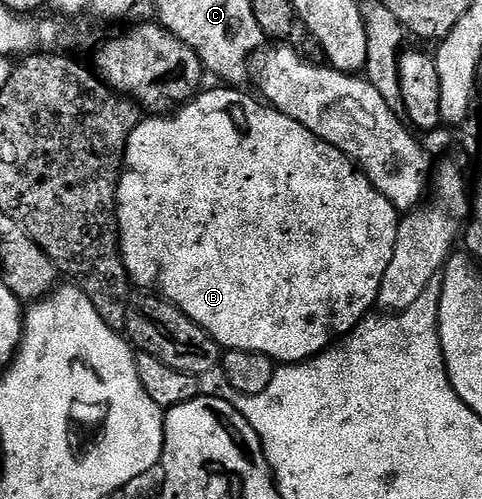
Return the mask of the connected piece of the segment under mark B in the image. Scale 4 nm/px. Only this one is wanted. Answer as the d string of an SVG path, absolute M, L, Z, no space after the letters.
M219 85L216 91L206 91L204 90L196 95L190 103L182 104L170 117L144 118L137 125L137 129L131 131L131 136L127 142L127 156L123 158L125 170L119 176L119 198L117 200L119 253L123 256L123 264L127 266L127 273L131 277L132 284L139 286L140 283L143 289L151 289L154 288L151 286L156 283L160 287L158 290L161 292L162 298L166 299L168 303L173 303L175 306L180 307L197 326L211 334L212 339L219 344L220 348L227 351L261 353L265 357L274 359L276 364L279 365L304 363L307 359L313 359L316 355L326 351L340 337L348 335L376 306L379 290L381 289L381 277L385 277L385 269L389 269L389 261L393 261L393 249L397 245L397 229L399 228L399 220L401 218L400 212L395 210L395 206L367 180L367 176L346 155L342 155L333 145L321 141L321 137L309 133L309 129L305 129L305 125L293 121L293 117L285 117L285 113L276 111L274 107L260 101L254 94L252 94L253 96L246 95L243 89L232 89L227 85Z

